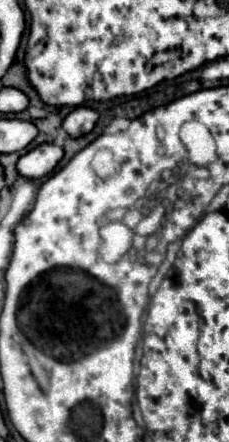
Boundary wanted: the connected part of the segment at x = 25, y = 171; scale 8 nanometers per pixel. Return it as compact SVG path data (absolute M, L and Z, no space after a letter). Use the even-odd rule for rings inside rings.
M43 143L43 145L31 149L29 153L25 153L17 161L17 171L25 179L41 179L55 169L55 165L61 161L61 157L63 157L61 147Z

